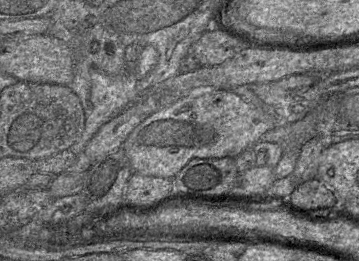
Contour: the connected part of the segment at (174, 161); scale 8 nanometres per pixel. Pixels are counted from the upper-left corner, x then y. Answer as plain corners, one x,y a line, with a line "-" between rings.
197,88
145,118
122,144
132,173
174,178
192,159
236,158
277,125
274,118
230,89

